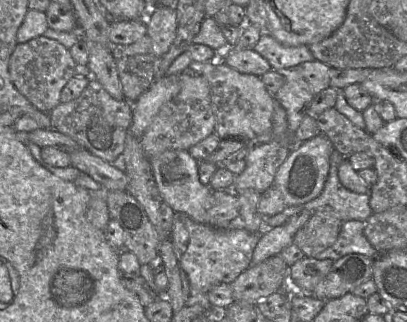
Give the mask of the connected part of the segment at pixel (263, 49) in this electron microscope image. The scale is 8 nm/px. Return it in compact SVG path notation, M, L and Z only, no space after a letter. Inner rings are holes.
M262 35L253 50L263 56L275 70L289 69L315 60L308 46L286 46L272 35Z

